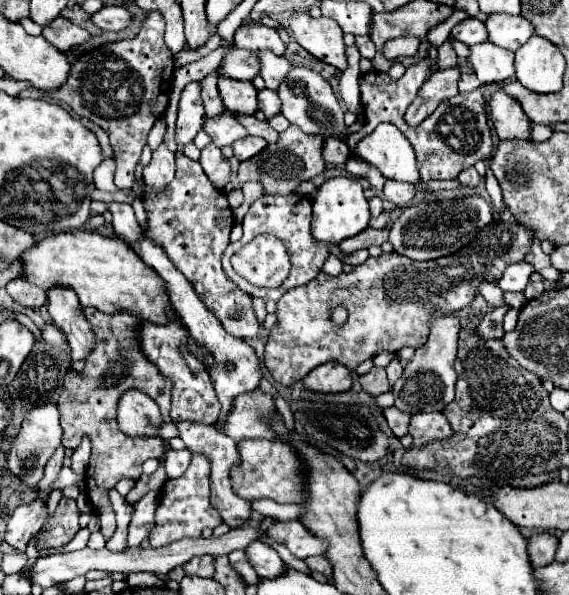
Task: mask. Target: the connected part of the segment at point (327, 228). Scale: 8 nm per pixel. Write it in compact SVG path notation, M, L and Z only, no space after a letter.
M332 177L322 187L318 187L314 197L314 215L312 215L312 235L318 241L340 243L342 239L358 235L362 229L366 229L368 221L370 221L368 201L364 197L364 189L358 179Z

